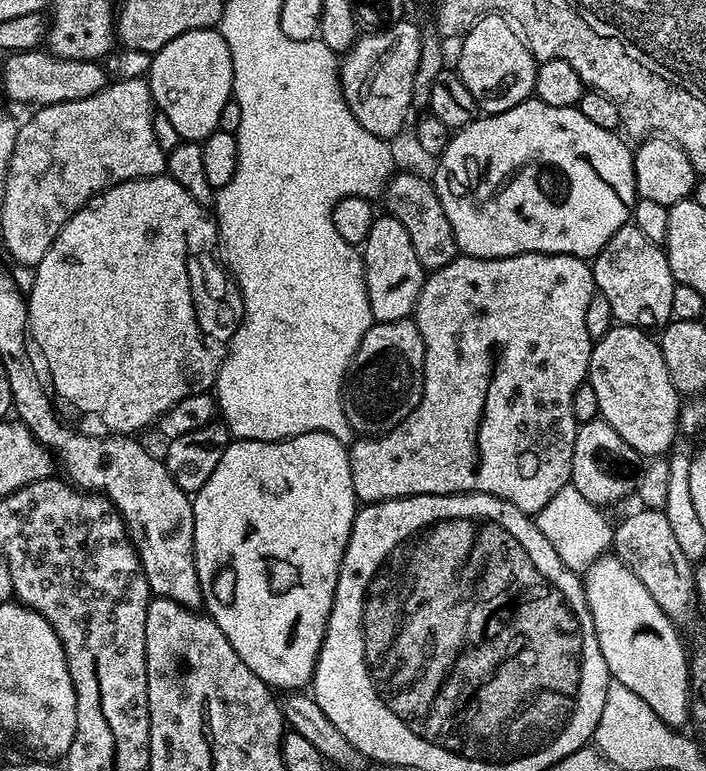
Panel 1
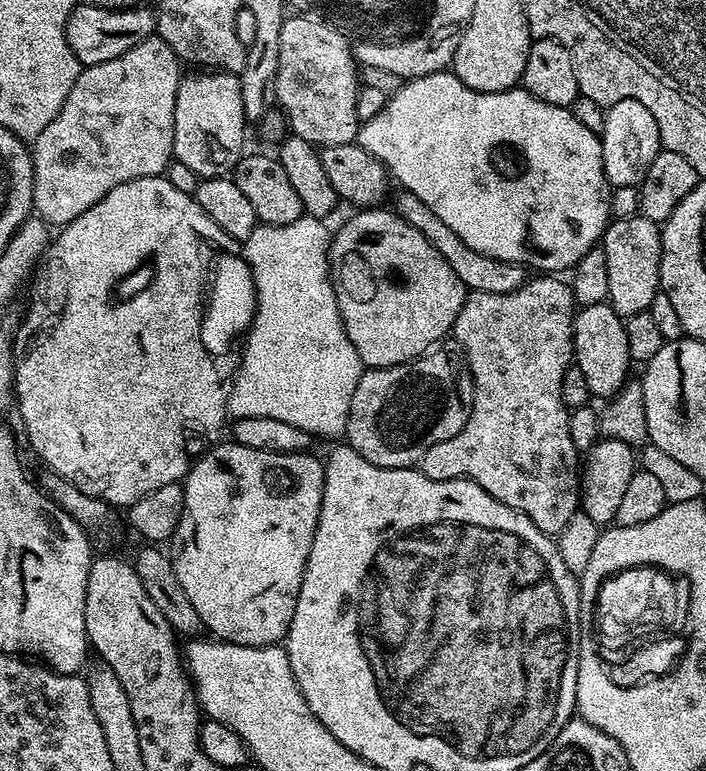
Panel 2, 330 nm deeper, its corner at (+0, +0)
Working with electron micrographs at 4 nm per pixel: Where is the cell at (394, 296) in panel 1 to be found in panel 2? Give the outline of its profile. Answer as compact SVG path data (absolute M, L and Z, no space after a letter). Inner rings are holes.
M373 206L367 210L357 211L355 213L357 216L350 217L337 232L335 229L330 240L330 279L333 288L336 289L338 310L346 334L350 338L350 342L354 342L354 350L358 350L358 358L365 369L389 368L405 364L424 355L429 348L439 345L451 333L454 322L464 305L464 300L470 295L468 289L458 278L458 274L454 274L454 270L450 270L450 262L446 262L446 258L442 258L442 254L438 254L438 250L434 250L434 246L430 246L430 242L426 242L426 238L422 238L422 234L418 234L418 230L414 230L414 226L410 226L410 222L406 222L401 216L396 215L395 211L383 212L384 210L383 207Z

